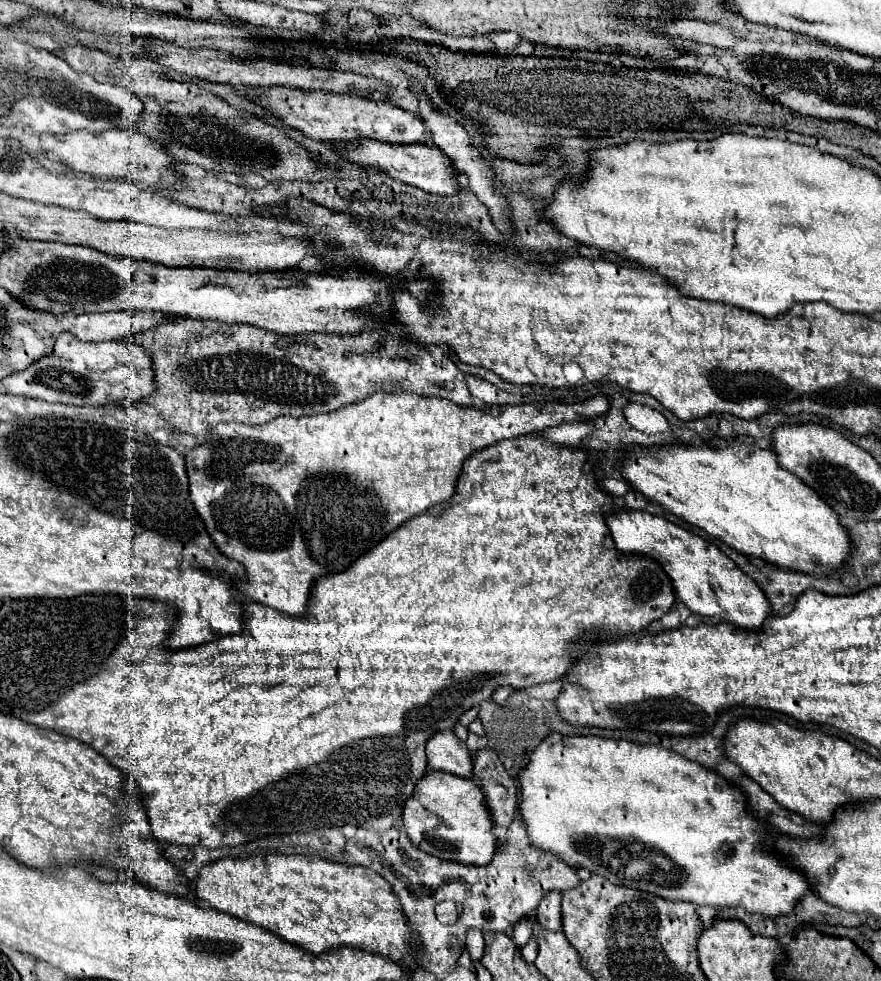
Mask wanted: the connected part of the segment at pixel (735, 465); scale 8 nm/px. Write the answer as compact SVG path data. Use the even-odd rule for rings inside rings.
M716 439L700 447L670 445L660 449L630 451L628 459L622 461L622 475L646 499L658 501L664 509L678 515L686 523L722 539L738 553L758 557L768 565L810 575L832 575L852 555L852 539L848 529L840 523L840 515L836 515L836 511L800 477L784 469L772 449L760 449L756 443L744 445L738 441Z

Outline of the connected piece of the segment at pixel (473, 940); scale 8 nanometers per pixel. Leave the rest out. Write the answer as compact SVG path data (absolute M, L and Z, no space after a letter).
M470 929L470 931L468 931L468 937L466 937L466 949L468 949L468 953L470 953L472 959L480 959L480 957L482 957L482 951L484 951L484 939L482 939L480 929Z

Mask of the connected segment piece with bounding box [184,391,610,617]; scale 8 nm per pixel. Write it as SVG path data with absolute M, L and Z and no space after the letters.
M408 391L400 393L374 393L368 399L356 403L356 405L346 405L344 409L324 413L324 415L312 415L312 417L278 417L276 421L268 421L264 425L240 425L240 423L220 423L212 433L208 433L208 441L194 447L188 451L186 457L186 469L188 469L188 479L190 479L190 497L196 505L196 511L200 517L204 517L206 529L212 535L216 547L230 559L236 559L246 567L248 581L238 585L238 591L244 597L250 597L256 603L262 603L266 607L278 609L288 615L298 615L302 617L308 611L308 599L314 581L318 581L324 575L332 575L338 571L348 569L350 563L354 563L358 557L362 557L366 551L372 549L378 541L382 541L388 533L398 529L402 523L408 519L428 511L430 507L448 501L456 493L456 483L462 473L462 463L468 459L472 453L486 449L494 445L496 441L502 439L512 439L520 435L528 435L532 431L540 431L546 427L556 427L562 423L572 423L572 421L590 421L600 415L604 415L610 409L606 395L594 395L592 399L586 399L582 403L522 403L522 405L484 405L484 407L464 407L456 405L450 399L442 397L418 397Z

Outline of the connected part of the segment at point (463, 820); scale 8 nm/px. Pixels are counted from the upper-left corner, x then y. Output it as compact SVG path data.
M428 771L418 781L414 795L406 801L404 827L418 849L466 865L488 865L500 845L500 839L492 833L492 813L480 785L474 779L444 771Z

